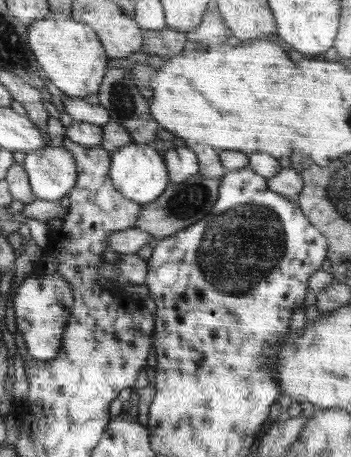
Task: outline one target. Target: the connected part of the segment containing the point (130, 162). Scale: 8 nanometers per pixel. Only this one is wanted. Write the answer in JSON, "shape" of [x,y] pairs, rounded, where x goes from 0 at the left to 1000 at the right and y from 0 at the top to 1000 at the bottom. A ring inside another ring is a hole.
{"shape":[[[379,313],[322,335],[319,346],[316,385],[322,385],[328,407],[339,411],[339,420],[350,420],[362,433],[385,442],[405,449],[436,444],[453,427],[470,425],[476,409],[484,407],[484,381],[473,368],[473,354],[436,317]]]}

